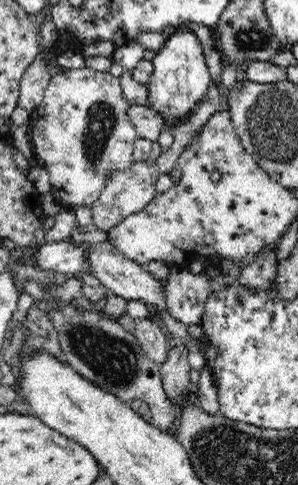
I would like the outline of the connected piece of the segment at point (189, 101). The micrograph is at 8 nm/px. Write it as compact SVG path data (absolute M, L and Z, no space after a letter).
M192 28L173 33L152 59L153 75L147 84L147 106L161 113L163 127L175 128L191 115L212 87L201 43Z

